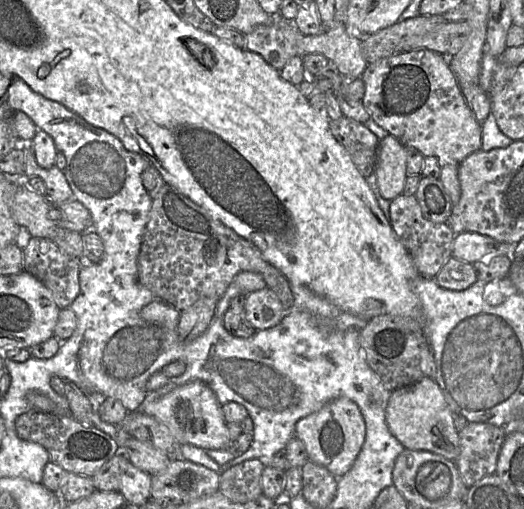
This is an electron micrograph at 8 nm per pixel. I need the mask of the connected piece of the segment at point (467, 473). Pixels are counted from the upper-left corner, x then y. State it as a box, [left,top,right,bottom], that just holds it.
[455,422,506,489]

